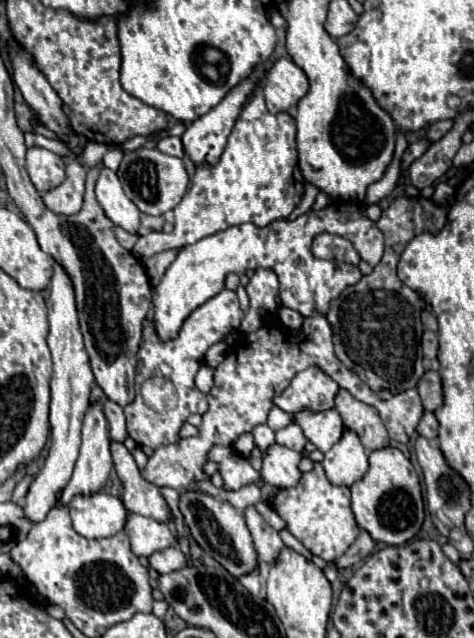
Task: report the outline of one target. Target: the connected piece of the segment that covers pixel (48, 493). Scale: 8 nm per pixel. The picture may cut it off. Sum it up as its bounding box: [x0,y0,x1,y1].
[24,262,94,522]

